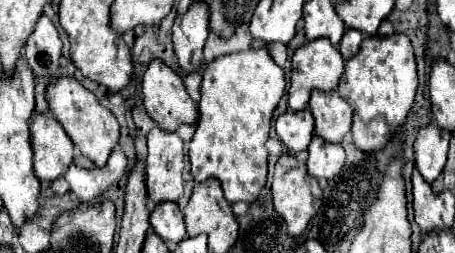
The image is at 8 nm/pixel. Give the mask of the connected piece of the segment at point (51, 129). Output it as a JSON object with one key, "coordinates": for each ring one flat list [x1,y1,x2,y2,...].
{"coordinates":[[34,114,30,122,34,172,42,182,54,182,64,176,74,160,74,142,56,118,46,114]]}

